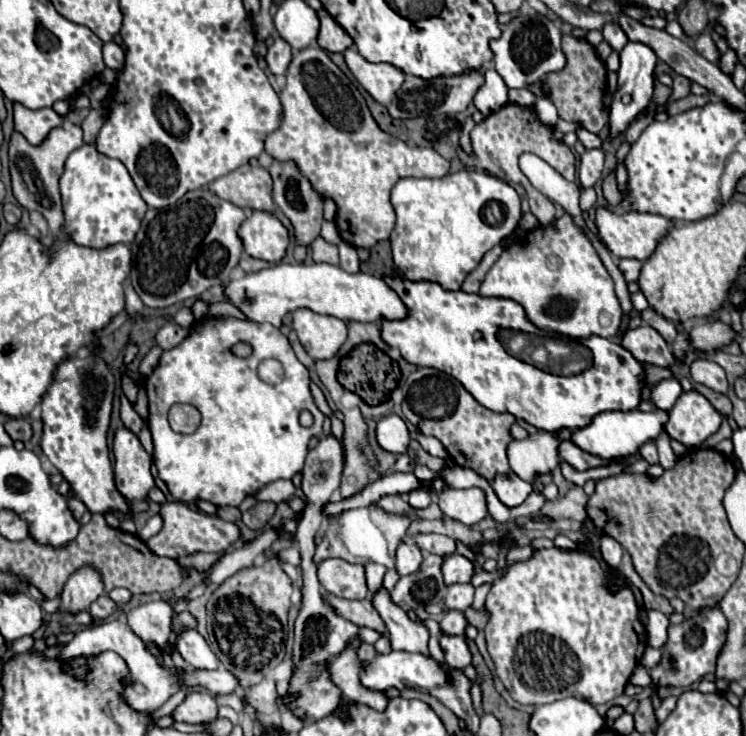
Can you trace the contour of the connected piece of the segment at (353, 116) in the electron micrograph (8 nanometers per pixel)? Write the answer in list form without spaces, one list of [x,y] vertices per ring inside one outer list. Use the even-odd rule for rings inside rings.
[[[306,47],[306,49],[294,53],[292,63],[290,63],[288,73],[286,73],[286,87],[284,87],[282,93],[280,93],[280,103],[282,103],[282,109],[284,109],[284,121],[282,121],[282,125],[280,125],[274,133],[270,133],[270,135],[266,137],[266,153],[270,153],[270,155],[272,155],[274,159],[278,159],[278,161],[288,161],[288,159],[296,161],[296,165],[300,165],[302,173],[312,181],[312,187],[314,187],[322,197],[330,197],[330,199],[336,201],[336,205],[338,205],[336,223],[338,223],[340,237],[342,237],[344,241],[348,241],[350,245],[354,245],[354,247],[372,247],[372,245],[376,245],[378,241],[390,237],[390,233],[392,233],[392,229],[394,229],[394,219],[396,219],[394,209],[392,209],[392,205],[390,205],[390,189],[396,185],[398,179],[402,179],[402,177],[444,177],[444,175],[450,171],[450,161],[444,159],[444,157],[442,157],[440,153],[436,153],[434,149],[430,149],[430,147],[410,147],[410,145],[406,145],[404,141],[400,141],[400,139],[396,139],[396,137],[392,137],[392,135],[388,135],[388,133],[384,133],[384,131],[374,123],[374,119],[372,119],[372,115],[370,115],[370,111],[368,111],[368,107],[366,107],[366,101],[364,101],[364,97],[360,95],[358,87],[350,83],[350,79],[330,61],[330,57],[326,55],[326,51],[320,49],[320,47]],[[312,93],[318,93],[318,101],[312,99]]]

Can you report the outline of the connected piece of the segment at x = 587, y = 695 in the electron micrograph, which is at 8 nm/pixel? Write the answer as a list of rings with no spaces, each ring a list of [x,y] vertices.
[[[536,549],[530,559],[506,565],[504,575],[490,587],[486,611],[490,617],[484,631],[488,653],[496,665],[494,673],[520,705],[542,705],[560,697],[576,697],[592,705],[608,703],[624,693],[648,645],[634,593],[624,589],[616,597],[604,597],[604,589],[600,589],[600,563],[582,549]]]

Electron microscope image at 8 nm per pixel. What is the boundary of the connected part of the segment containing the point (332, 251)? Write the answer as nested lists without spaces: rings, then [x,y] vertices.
[[[316,237],[314,243],[310,245],[310,249],[312,249],[312,259],[316,263],[338,265],[338,247],[328,243],[324,237]]]

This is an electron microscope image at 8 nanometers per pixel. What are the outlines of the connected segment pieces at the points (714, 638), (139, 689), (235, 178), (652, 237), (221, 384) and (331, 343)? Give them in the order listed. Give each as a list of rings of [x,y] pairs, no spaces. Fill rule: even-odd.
[[[718,607],[706,609],[690,619],[684,619],[680,625],[670,625],[668,639],[662,645],[662,657],[658,665],[650,667],[652,683],[658,687],[690,687],[706,673],[714,673],[716,659],[726,643],[726,629],[726,617]]]
[[[118,615],[118,617],[112,617],[108,621],[104,621],[102,625],[96,625],[96,627],[90,627],[90,629],[84,629],[80,633],[74,635],[74,639],[60,651],[58,655],[58,661],[62,663],[62,671],[72,675],[74,679],[86,679],[86,675],[90,673],[90,667],[88,665],[70,665],[74,659],[92,659],[92,657],[98,657],[100,653],[104,651],[114,651],[118,653],[126,665],[128,665],[128,675],[124,677],[124,689],[122,689],[122,699],[126,701],[126,705],[142,715],[152,715],[154,711],[158,711],[174,693],[178,693],[180,689],[188,689],[188,687],[206,687],[208,691],[212,693],[232,693],[232,691],[238,691],[240,685],[236,681],[236,677],[232,677],[232,673],[228,673],[224,667],[220,669],[192,669],[192,671],[172,671],[168,665],[160,663],[160,659],[148,651],[146,643],[128,627],[124,615]]]
[[[242,165],[232,173],[216,179],[210,187],[218,197],[246,209],[274,213],[276,203],[272,199],[272,177],[264,167]]]
[[[606,207],[596,209],[596,219],[598,235],[602,243],[608,247],[608,251],[614,257],[632,257],[632,259],[648,259],[652,251],[656,249],[656,243],[666,235],[666,231],[672,227],[672,221],[662,217],[662,215],[650,215],[650,213],[640,213],[640,211],[628,211],[628,213],[614,213]]]
[[[208,315],[198,319],[180,345],[162,353],[160,363],[156,365],[152,375],[146,377],[144,387],[150,401],[148,427],[154,441],[154,465],[158,467],[158,475],[168,485],[170,493],[182,503],[204,499],[214,505],[238,507],[248,495],[254,495],[264,485],[278,479],[292,479],[304,465],[310,437],[322,433],[322,423],[326,419],[314,403],[310,391],[310,373],[296,359],[288,337],[282,335],[274,325],[256,323],[252,319]],[[242,341],[252,345],[250,357],[238,357],[232,353],[232,347]],[[264,359],[278,359],[282,363],[284,379],[278,385],[264,383],[258,377],[258,365]],[[174,403],[188,403],[200,411],[202,423],[192,435],[178,435],[170,429],[168,409]],[[304,409],[314,415],[314,425],[310,429],[304,429],[298,421]]]
[[[296,309],[292,317],[298,339],[312,359],[334,357],[346,341],[346,323],[338,317],[324,317],[310,309]]]

